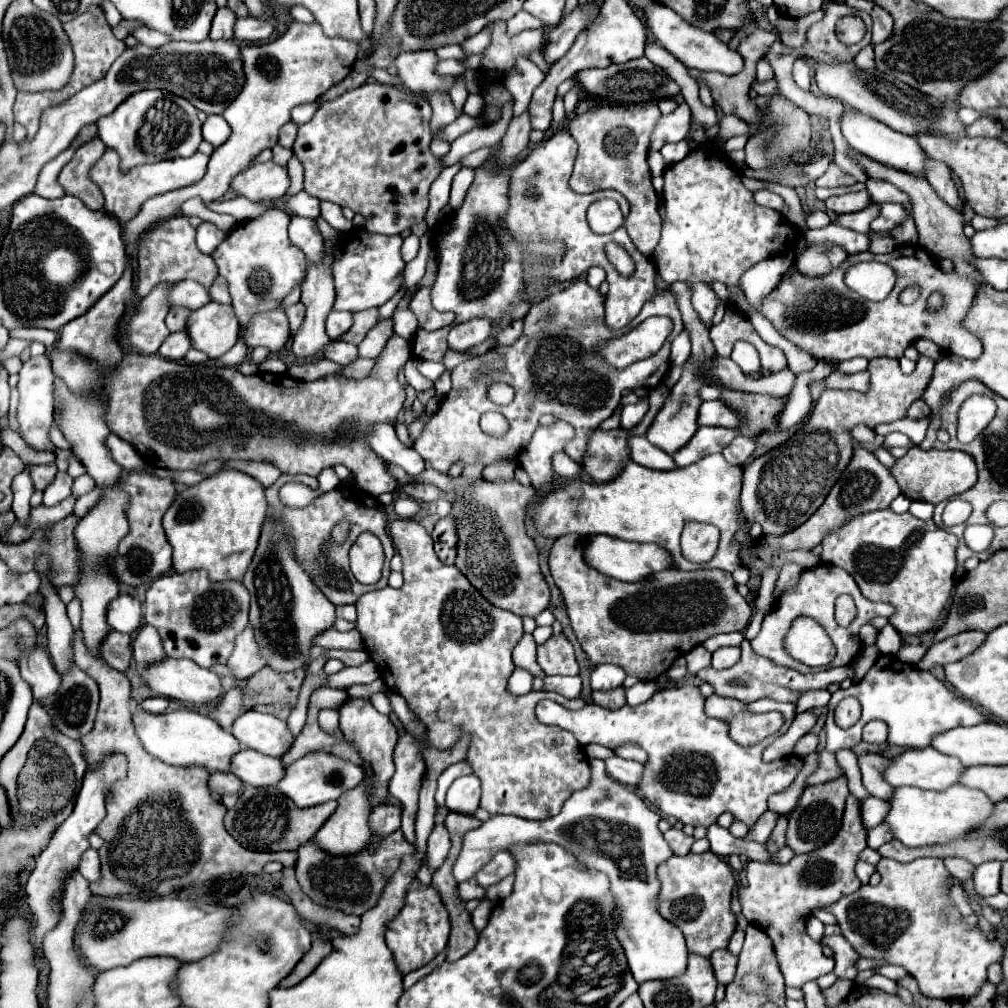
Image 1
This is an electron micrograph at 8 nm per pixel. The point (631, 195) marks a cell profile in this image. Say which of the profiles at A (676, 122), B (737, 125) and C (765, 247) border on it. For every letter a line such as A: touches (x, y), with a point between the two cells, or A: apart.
A: touches (653, 131)
B: apart
C: touches (659, 238)

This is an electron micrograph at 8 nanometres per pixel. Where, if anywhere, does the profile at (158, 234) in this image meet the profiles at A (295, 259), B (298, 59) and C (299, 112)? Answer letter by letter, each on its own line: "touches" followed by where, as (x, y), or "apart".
A: touches (215, 264)
B: touches (156, 223)
C: apart

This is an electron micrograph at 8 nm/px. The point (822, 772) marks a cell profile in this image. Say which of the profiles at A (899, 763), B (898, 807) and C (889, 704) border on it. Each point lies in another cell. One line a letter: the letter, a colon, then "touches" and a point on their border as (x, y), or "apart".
A: apart
B: apart
C: touches (827, 750)

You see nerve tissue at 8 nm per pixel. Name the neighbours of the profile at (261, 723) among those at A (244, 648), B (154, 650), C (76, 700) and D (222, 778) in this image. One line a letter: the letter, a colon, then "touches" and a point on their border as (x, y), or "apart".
A: apart
B: apart
C: apart
D: apart

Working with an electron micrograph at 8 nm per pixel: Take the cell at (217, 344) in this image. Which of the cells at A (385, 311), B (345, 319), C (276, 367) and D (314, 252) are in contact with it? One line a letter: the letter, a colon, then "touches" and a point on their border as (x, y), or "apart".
A: apart
B: apart
C: apart
D: apart

